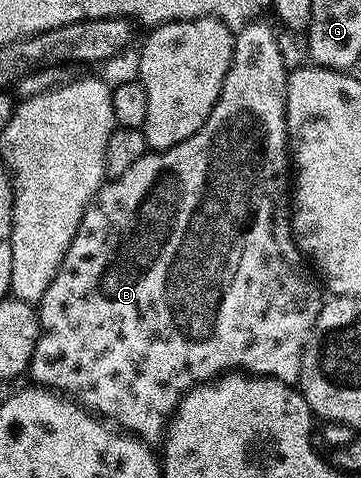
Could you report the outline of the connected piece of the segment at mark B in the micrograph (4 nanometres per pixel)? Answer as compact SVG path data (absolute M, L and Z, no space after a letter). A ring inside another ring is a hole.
M251 23L236 33L231 66L207 122L203 122L203 126L199 126L199 130L191 134L191 138L179 142L179 146L146 151L145 156L139 158L139 162L135 162L131 170L127 170L127 174L98 187L93 200L85 208L63 262L51 278L51 286L47 286L39 301L41 334L37 337L37 345L29 363L28 379L33 379L30 381L34 385L68 396L87 412L110 421L118 420L113 422L146 442L162 439L173 413L177 411L178 402L190 388L216 380L222 374L236 370L242 374L264 376L296 385L301 379L301 355L305 349L305 339L309 337L310 330L315 326L315 318L321 312L322 289L293 238L291 156L287 151L285 134L285 99L289 72L285 68L285 56L277 45L277 36L273 33L272 26L261 23ZM223 312L225 330L209 330Z

